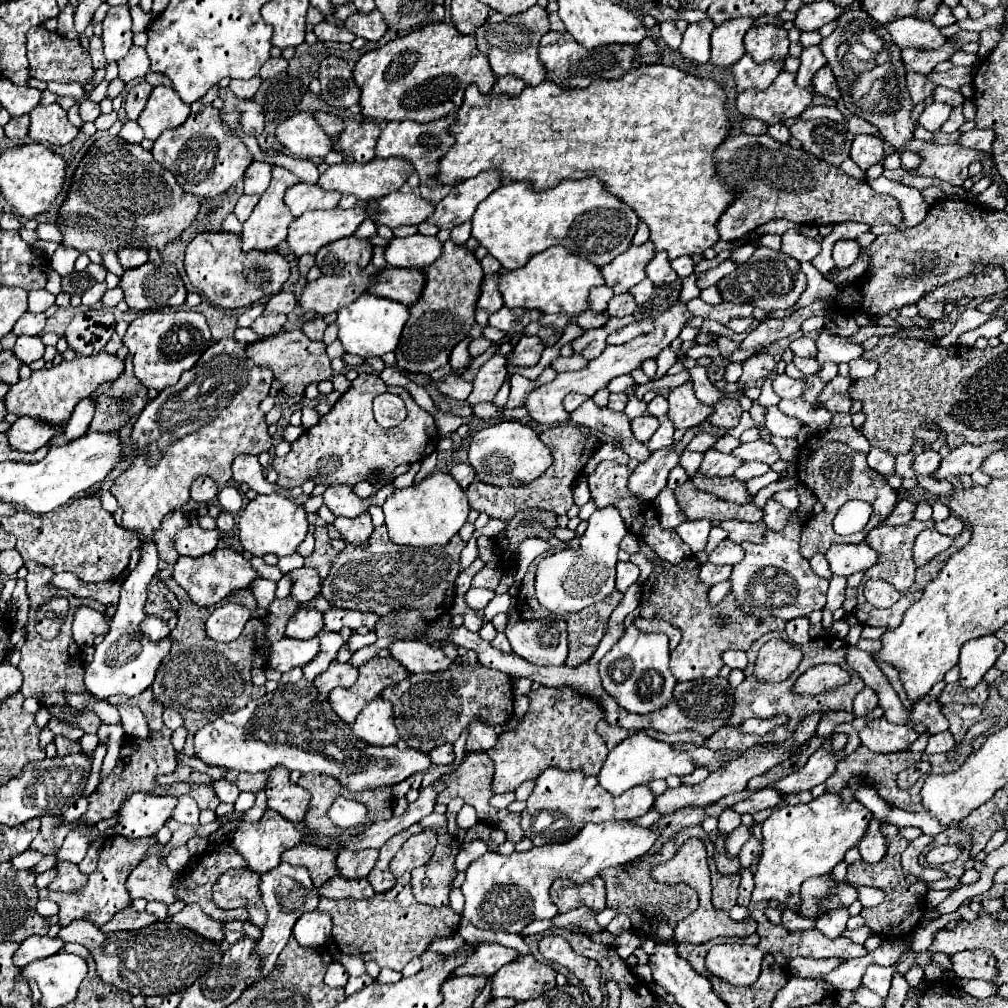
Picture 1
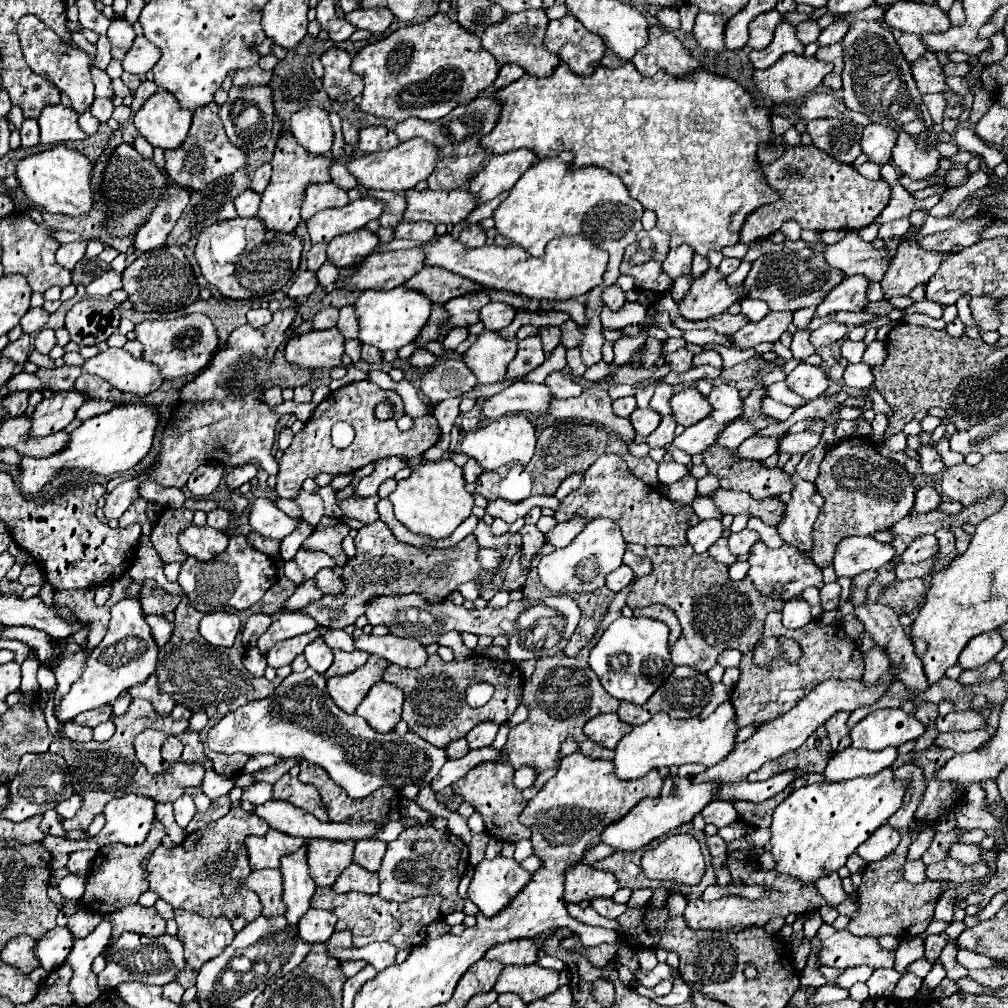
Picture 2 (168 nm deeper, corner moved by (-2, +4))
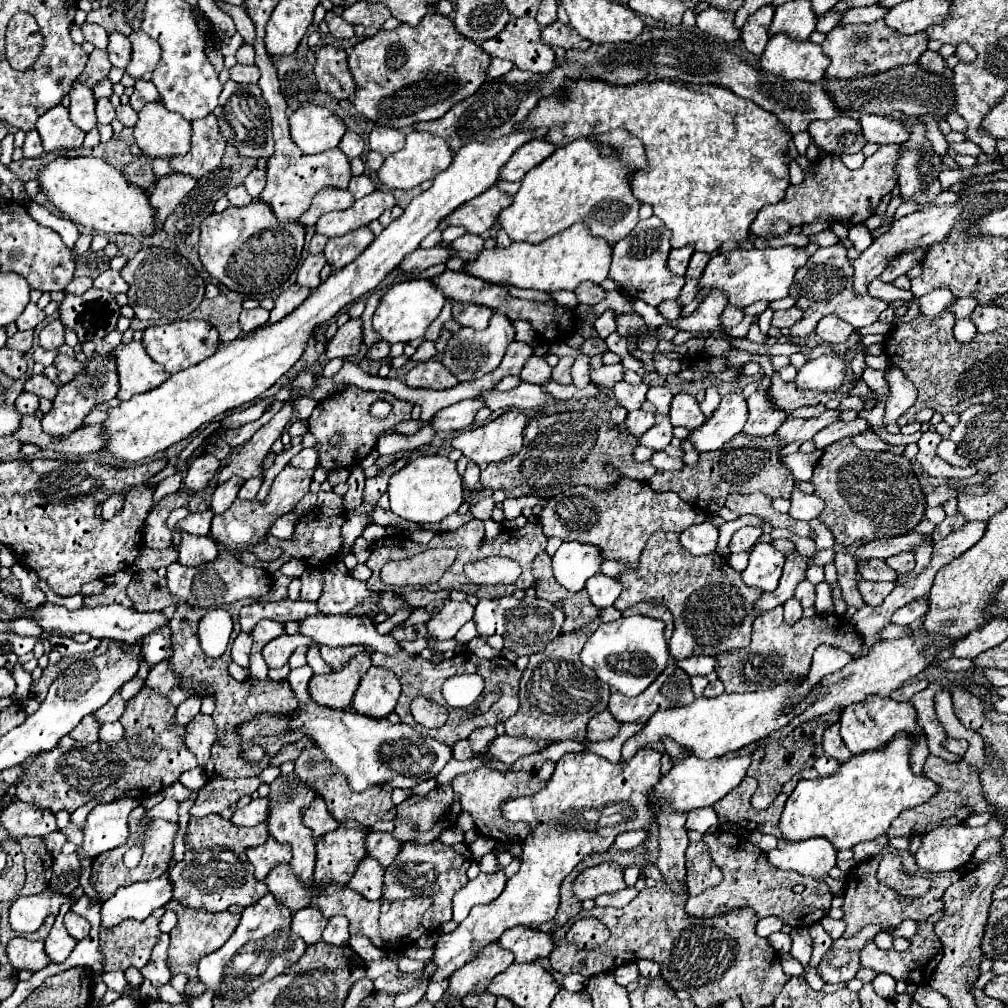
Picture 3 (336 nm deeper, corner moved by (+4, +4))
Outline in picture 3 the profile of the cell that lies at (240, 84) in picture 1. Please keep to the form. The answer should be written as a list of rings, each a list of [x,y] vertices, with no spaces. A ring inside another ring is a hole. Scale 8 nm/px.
[[[236,64],[234,68],[230,68],[230,80],[238,82],[238,84],[254,84],[260,78],[260,70],[256,66],[242,66]]]

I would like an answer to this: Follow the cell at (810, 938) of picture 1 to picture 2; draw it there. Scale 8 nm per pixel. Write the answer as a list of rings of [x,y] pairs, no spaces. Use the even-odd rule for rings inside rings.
[[[828,924],[818,930],[818,936],[822,940],[820,960],[824,966],[838,970],[854,966],[870,966],[874,970],[894,966],[894,952],[884,950],[872,936],[856,938],[848,930],[836,930]]]

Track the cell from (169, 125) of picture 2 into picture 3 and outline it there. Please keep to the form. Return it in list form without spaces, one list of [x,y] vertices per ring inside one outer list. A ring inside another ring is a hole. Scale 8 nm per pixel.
[[[150,102],[138,112],[134,140],[150,158],[170,158],[190,150],[192,126],[176,112],[168,112],[162,102]]]

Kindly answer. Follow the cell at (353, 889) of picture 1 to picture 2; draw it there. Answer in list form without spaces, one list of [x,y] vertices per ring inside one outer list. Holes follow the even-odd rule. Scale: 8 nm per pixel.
[[[350,864],[342,876],[332,886],[336,892],[362,892],[362,894],[378,894],[378,874],[370,872],[366,868],[360,868],[358,864]]]

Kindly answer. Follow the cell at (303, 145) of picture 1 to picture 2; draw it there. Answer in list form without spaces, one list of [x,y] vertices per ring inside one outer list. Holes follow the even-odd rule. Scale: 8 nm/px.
[[[302,108],[290,118],[290,130],[298,144],[312,154],[326,154],[332,148],[334,132],[326,110]]]

